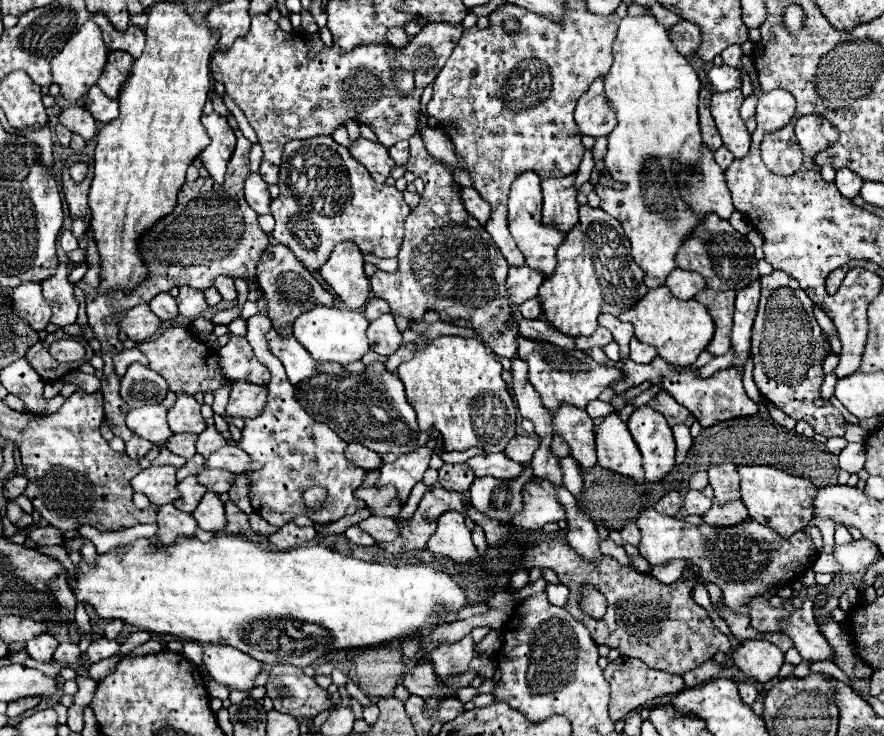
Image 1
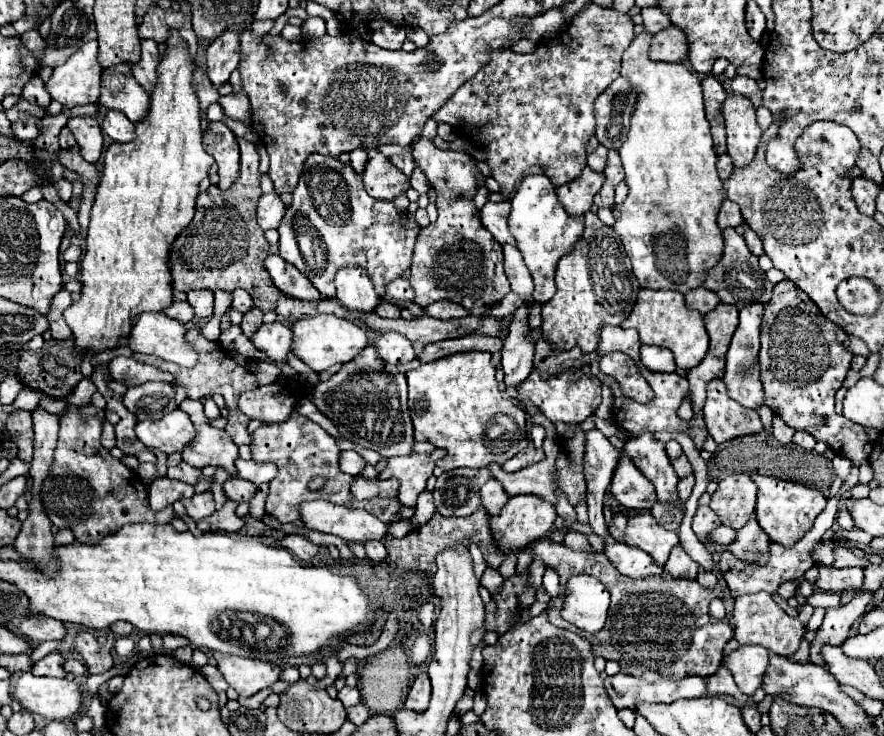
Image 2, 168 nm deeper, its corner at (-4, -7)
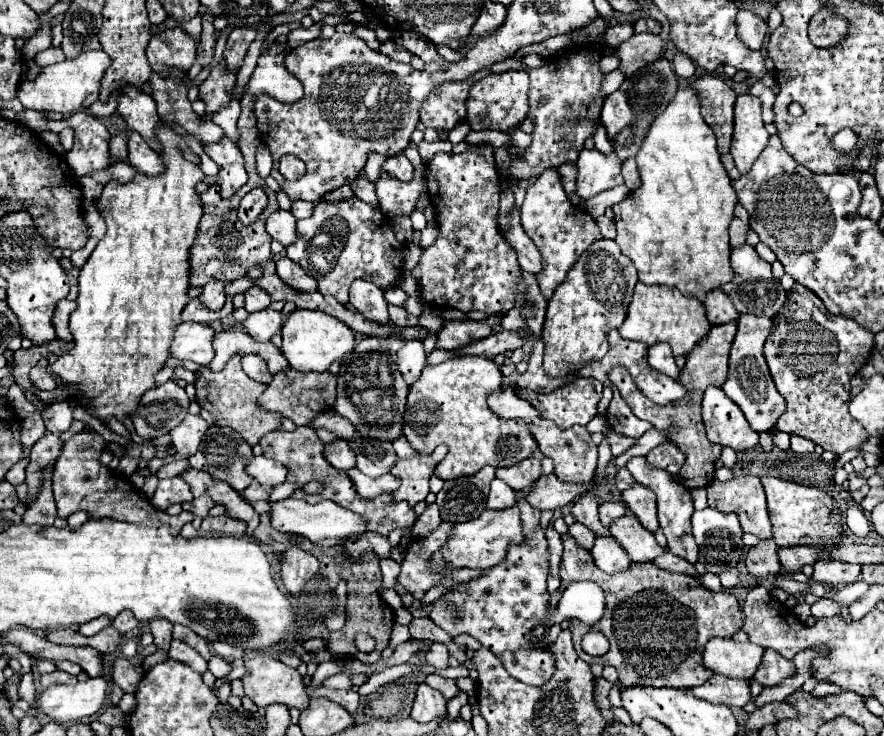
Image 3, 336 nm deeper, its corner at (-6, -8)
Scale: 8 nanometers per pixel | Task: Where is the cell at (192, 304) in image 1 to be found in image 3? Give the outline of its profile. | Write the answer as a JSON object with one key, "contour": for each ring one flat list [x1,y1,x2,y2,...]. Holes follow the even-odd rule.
{"contour":[[211,280,211,284,203,286,203,292,199,294,199,300,209,310,221,310,223,304,225,304,223,284,219,284,219,280]]}

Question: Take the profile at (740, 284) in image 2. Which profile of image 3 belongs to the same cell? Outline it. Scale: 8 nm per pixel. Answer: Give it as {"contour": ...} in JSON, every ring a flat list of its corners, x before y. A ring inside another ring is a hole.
{"contour":[[741,244,731,250,731,268,733,268,735,276,731,282,723,284,721,290,731,298,735,310,739,314,757,314,757,316,773,318,779,312,779,308,783,306,785,290,779,284,779,280,771,274,771,264,761,260,753,246]]}

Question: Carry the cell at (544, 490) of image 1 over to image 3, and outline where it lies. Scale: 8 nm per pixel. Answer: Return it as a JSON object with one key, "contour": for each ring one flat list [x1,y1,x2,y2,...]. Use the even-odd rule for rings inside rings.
{"contour":[[517,506,507,510,485,510,479,518,457,524,451,534,451,544,443,548,445,556,435,556,435,560,447,560,447,564,455,568,493,568,505,560,509,546,523,544,523,538,523,522]]}

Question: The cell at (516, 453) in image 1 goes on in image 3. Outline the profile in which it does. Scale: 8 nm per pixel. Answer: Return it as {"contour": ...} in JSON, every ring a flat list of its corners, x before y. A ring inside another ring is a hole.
{"contour":[[529,456,529,458,521,460,519,464,513,464,509,468,497,468,495,474,505,484,509,484,513,490,531,488,531,484,541,476,541,460,535,456]]}

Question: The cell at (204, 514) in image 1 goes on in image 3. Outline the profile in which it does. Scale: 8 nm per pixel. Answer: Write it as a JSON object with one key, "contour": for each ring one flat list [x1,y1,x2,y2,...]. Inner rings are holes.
{"contour":[[227,514,223,516,207,516,203,518,203,524,201,524,201,530,211,534,211,532,217,532,217,534,233,534,233,536,243,536,245,534,245,526,243,520,237,520,237,518,231,518]]}

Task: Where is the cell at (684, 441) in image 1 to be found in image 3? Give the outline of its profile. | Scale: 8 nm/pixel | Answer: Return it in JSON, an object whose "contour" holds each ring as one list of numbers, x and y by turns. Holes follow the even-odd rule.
{"contour":[[663,442,647,454,647,462,657,464,671,474,677,474,681,470,681,464,685,462,685,456,673,442]]}

